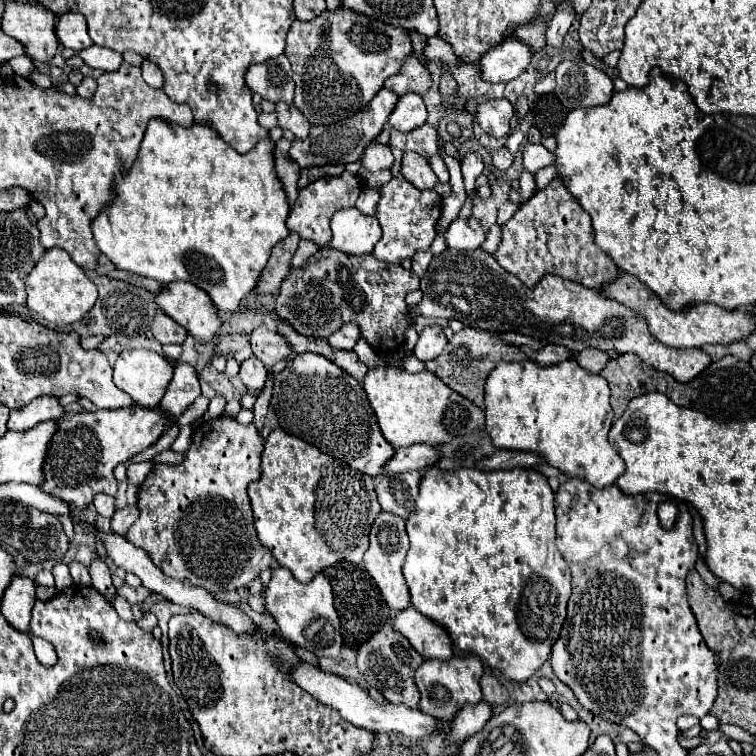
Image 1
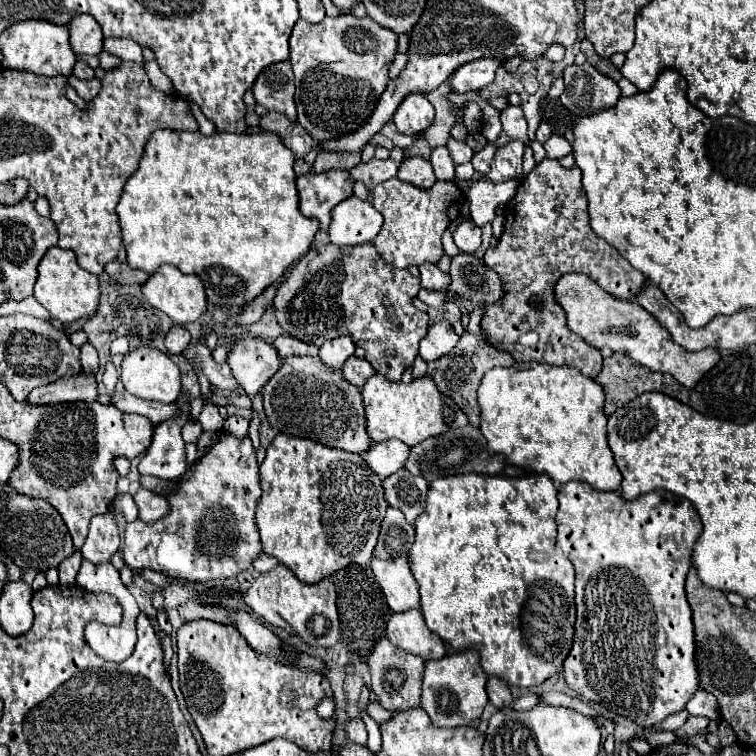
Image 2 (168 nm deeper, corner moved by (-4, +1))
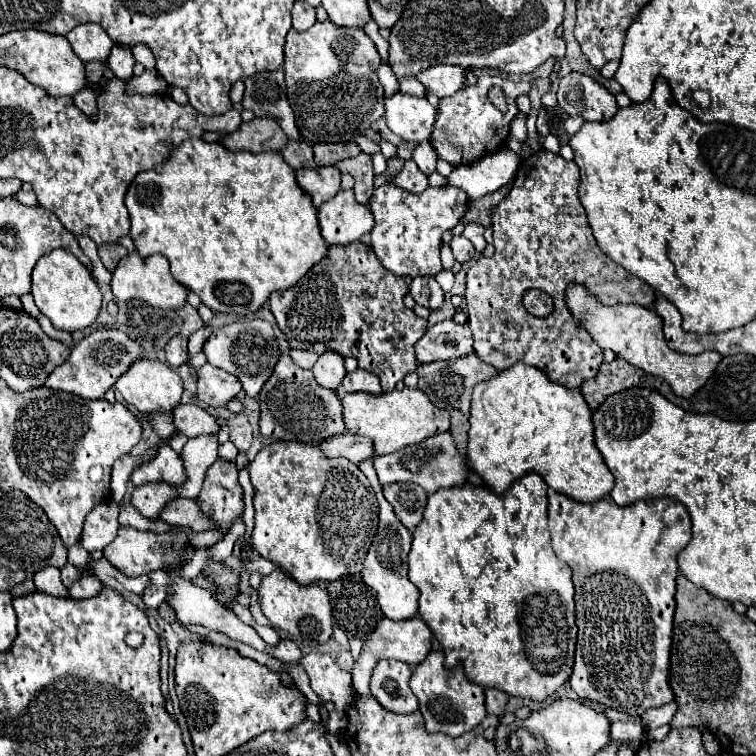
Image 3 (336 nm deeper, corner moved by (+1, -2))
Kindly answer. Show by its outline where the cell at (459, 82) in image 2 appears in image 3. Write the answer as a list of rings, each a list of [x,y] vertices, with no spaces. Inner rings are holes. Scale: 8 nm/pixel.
[[[431,65],[417,73],[417,81],[423,83],[429,95],[447,97],[465,85],[465,69],[451,65]]]

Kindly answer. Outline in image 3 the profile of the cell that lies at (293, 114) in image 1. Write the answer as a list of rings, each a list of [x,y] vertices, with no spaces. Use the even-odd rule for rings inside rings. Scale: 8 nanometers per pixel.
[[[255,117],[249,123],[241,123],[235,133],[225,135],[219,143],[231,151],[277,151],[285,145],[287,137],[273,119],[259,119]]]

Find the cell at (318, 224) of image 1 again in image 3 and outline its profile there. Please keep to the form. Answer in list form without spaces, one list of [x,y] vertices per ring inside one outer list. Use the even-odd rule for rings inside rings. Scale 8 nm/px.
[[[319,167],[319,169],[299,169],[297,181],[303,191],[313,197],[313,205],[319,207],[329,197],[335,197],[341,189],[341,173],[335,167]]]

